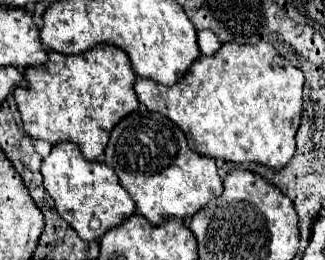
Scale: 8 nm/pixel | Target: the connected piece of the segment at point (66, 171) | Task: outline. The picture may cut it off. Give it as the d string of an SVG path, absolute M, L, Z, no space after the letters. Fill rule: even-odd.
M60 142L52 146L52 152L42 162L42 176L44 188L52 196L58 214L78 232L84 242L100 240L110 228L118 226L124 218L136 212L136 204L130 194L120 186L116 172L104 162L90 162L78 152L76 144ZM92 218L100 220L100 228L94 230L90 226Z

